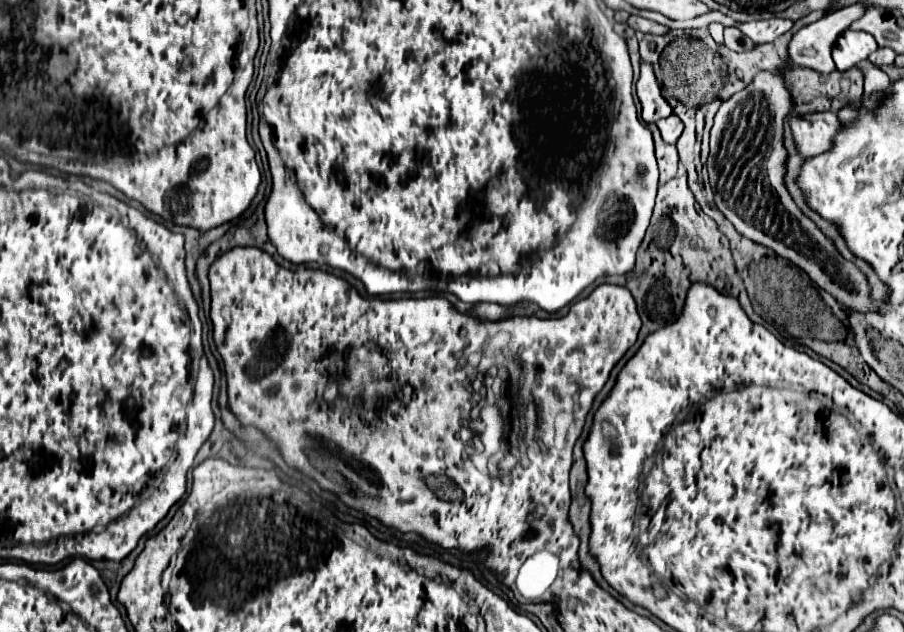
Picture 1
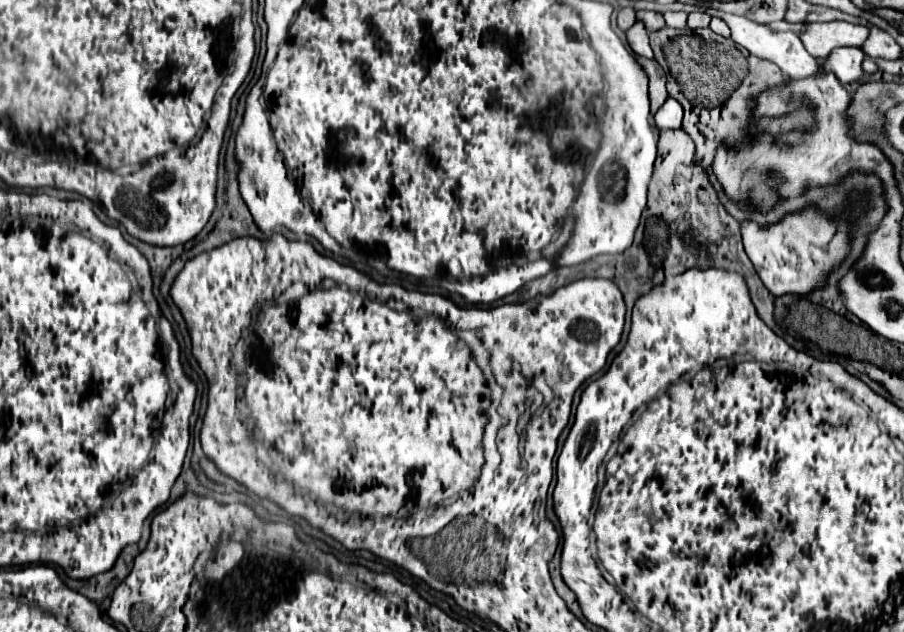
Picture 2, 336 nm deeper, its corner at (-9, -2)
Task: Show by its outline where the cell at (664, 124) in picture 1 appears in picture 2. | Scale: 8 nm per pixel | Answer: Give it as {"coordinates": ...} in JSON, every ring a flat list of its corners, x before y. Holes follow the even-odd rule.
{"coordinates":[[668,97,664,105,656,111,654,123,658,129,678,129,682,127,682,113,682,105,676,99]]}

